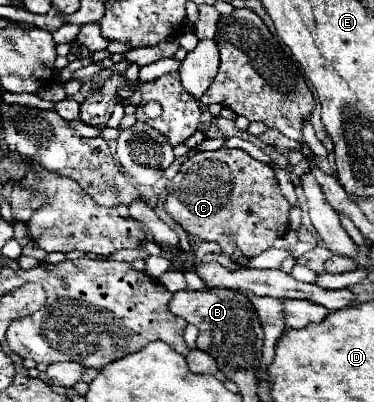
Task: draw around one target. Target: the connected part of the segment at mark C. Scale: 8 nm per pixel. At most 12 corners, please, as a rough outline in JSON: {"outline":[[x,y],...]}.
{"outline":[[239,149],[195,153],[165,209],[257,257],[289,229],[275,171]]}

